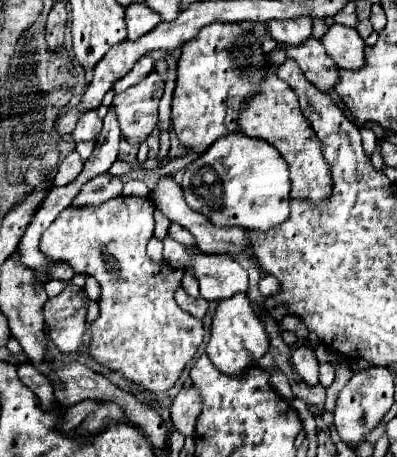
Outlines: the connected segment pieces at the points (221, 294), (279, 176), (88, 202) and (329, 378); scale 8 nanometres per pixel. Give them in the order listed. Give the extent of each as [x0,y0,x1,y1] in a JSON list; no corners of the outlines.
[[163,238,249,302],[181,132,289,230],[73,172,123,206],[319,362,335,388]]

